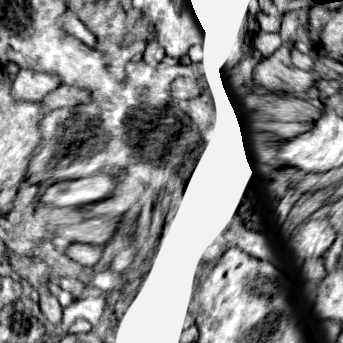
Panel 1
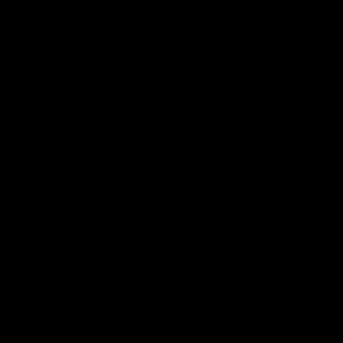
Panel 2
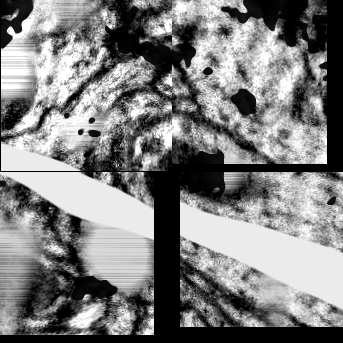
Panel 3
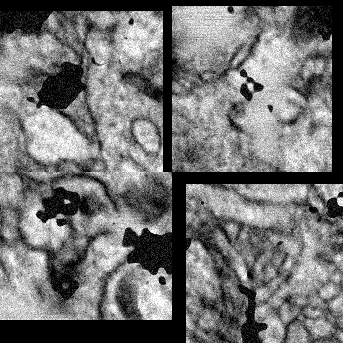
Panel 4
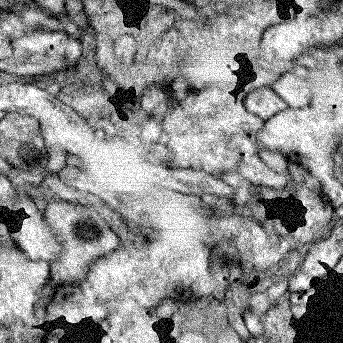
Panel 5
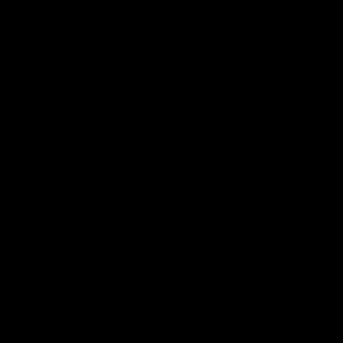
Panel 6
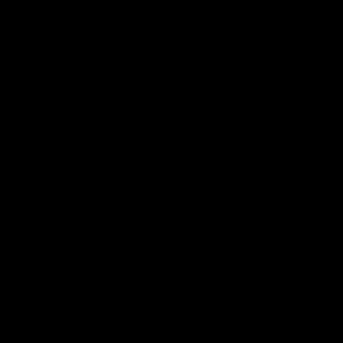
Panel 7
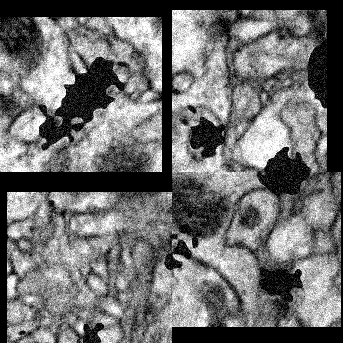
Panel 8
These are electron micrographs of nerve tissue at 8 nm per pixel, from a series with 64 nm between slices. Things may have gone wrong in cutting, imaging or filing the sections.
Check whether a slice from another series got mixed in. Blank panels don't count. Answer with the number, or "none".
3

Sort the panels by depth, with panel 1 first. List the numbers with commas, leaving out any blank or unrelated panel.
1, 8, 4, 5

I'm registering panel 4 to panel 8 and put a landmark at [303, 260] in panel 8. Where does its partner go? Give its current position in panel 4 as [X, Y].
[36, 252]

